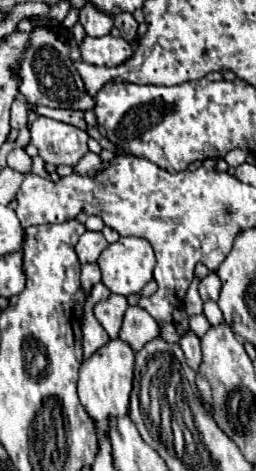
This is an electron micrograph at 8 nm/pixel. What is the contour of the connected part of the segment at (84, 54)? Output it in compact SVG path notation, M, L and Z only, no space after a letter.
M85 36L79 44L81 60L95 66L119 66L133 56L133 48L123 38L107 36Z

